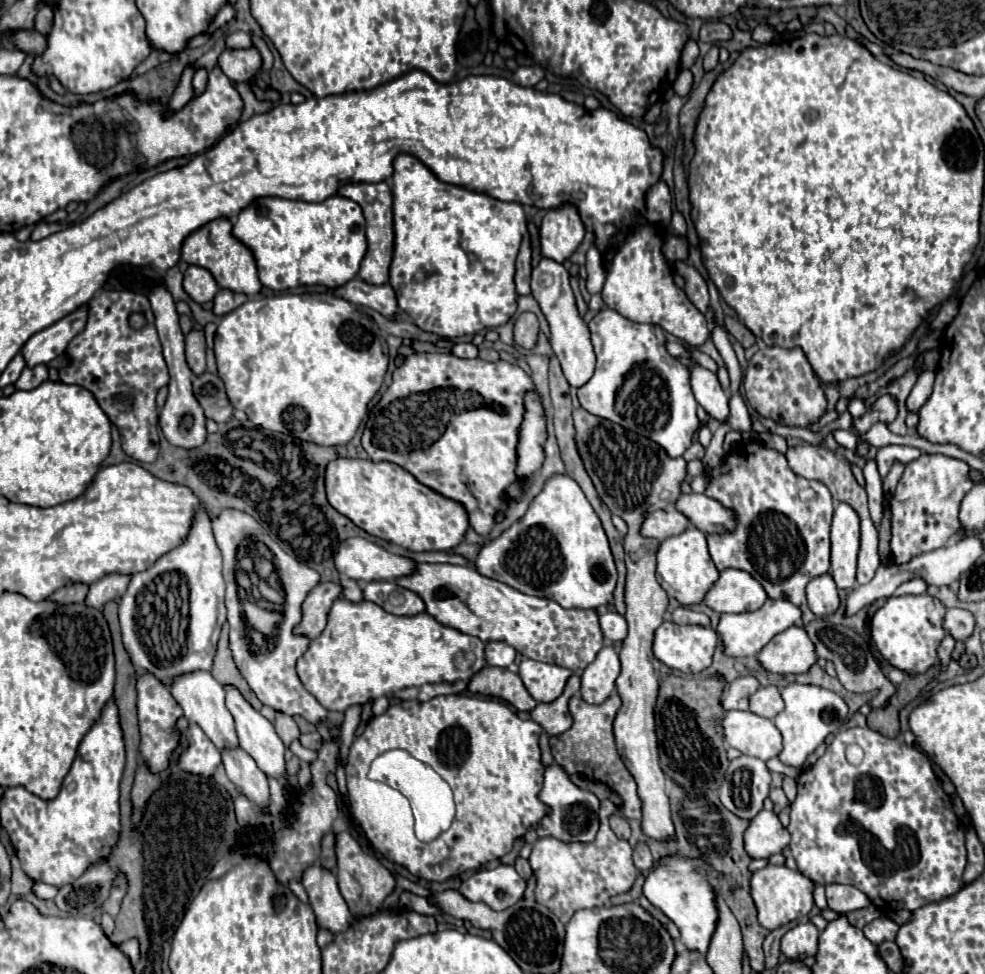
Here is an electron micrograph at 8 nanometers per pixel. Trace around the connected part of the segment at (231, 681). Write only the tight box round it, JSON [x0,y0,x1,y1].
[212,623,262,707]

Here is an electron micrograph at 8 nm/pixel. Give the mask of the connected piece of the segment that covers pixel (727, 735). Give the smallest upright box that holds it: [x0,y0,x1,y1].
[722,711,780,761]

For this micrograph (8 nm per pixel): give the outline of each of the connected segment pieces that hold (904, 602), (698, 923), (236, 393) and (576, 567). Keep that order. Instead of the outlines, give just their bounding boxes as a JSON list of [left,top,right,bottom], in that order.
[[870,595,944,673],[644,857,716,955],[214,289,388,445],[476,475,616,609]]

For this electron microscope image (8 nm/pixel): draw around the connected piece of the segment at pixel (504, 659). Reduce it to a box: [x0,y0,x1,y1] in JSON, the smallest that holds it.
[484,641,516,667]

